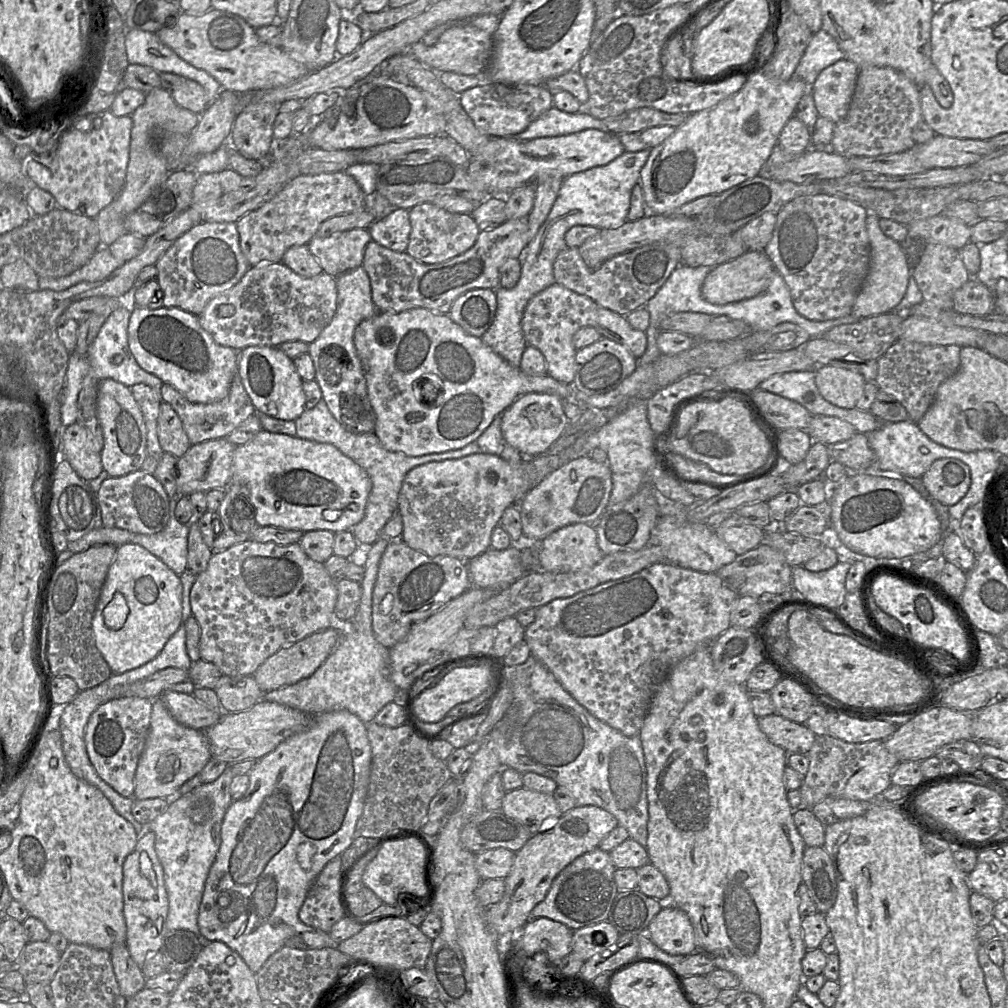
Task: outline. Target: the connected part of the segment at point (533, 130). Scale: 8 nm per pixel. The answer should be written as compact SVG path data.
M553 106L519 134L501 137L529 140L542 137L564 136L587 129L610 132L603 120L591 116L584 109L576 113L568 113Z

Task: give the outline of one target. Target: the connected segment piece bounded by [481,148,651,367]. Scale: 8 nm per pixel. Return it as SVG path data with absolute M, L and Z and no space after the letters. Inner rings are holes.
M651 148L625 152L612 162L566 177L554 205L535 237L528 243L521 258L521 276L515 287L496 288L497 309L493 323L481 337L495 353L514 367L519 367L526 348L521 321L529 300L555 284L553 265L561 251L568 248L565 234L573 226L593 226L614 229L627 221L634 186L640 183L640 173Z

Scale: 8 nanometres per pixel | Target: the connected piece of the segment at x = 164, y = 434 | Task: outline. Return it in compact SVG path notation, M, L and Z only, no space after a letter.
M161 401L157 419L157 435L163 453L181 457L191 446L181 419L167 402Z

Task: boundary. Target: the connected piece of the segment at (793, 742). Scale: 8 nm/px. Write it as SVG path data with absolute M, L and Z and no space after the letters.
M777 713L759 717L758 724L767 738L787 754L807 754L817 737L805 723L793 722Z

